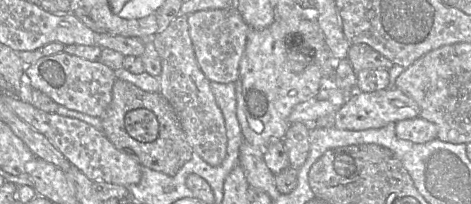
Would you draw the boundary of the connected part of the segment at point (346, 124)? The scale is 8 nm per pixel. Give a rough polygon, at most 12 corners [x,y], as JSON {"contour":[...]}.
{"contour":[[397,87],[356,90],[336,112],[334,127],[359,131],[420,117]]}

